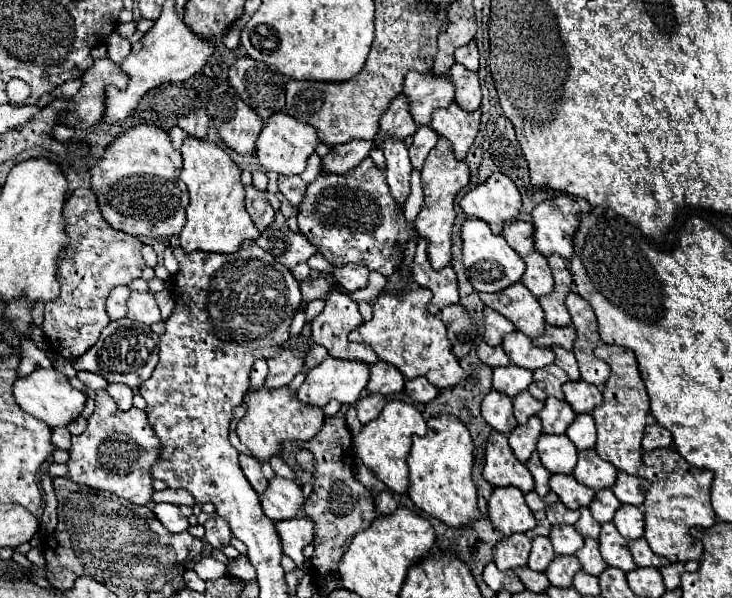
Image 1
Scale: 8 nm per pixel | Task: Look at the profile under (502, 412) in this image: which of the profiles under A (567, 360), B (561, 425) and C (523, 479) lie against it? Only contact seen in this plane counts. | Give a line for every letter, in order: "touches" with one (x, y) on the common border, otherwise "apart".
A: apart
B: apart
C: touches (500, 432)

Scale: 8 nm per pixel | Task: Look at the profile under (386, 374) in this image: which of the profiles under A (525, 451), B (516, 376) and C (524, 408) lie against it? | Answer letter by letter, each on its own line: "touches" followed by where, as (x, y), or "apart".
A: apart
B: apart
C: apart

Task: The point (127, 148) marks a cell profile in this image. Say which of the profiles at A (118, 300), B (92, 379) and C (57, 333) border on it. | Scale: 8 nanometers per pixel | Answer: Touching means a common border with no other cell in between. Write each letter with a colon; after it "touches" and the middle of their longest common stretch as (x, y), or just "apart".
A: apart
B: apart
C: touches (105, 218)

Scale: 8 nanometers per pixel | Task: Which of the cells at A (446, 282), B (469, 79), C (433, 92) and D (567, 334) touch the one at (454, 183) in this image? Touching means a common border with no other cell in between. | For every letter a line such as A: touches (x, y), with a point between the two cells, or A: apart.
A: touches (428, 258)
B: apart
C: apart
D: apart

